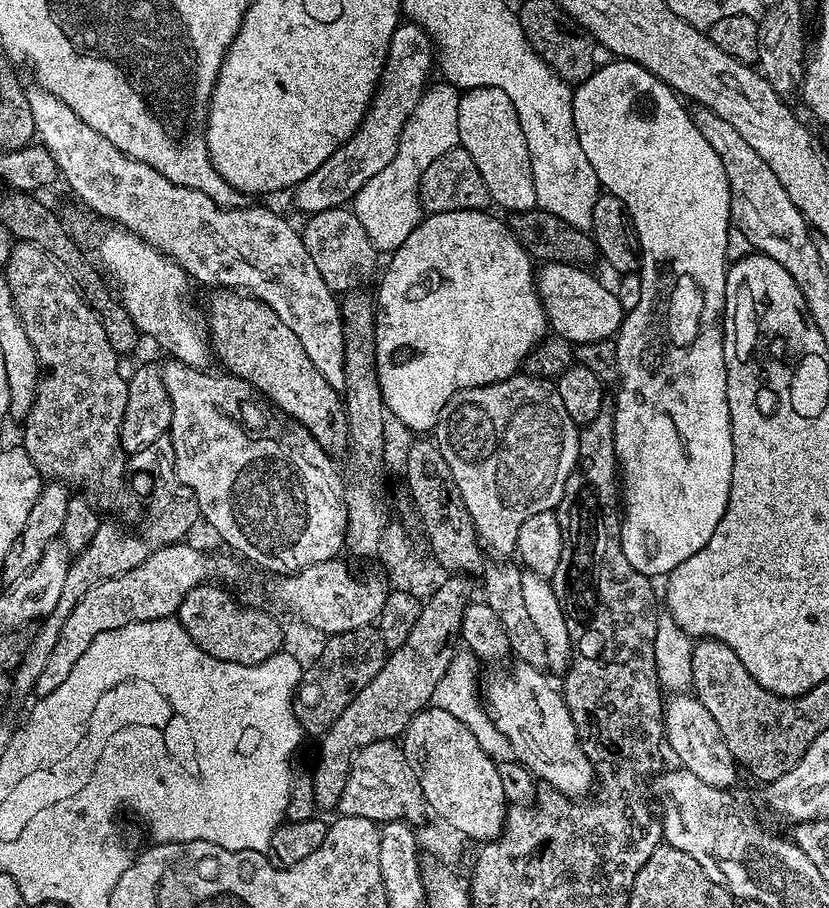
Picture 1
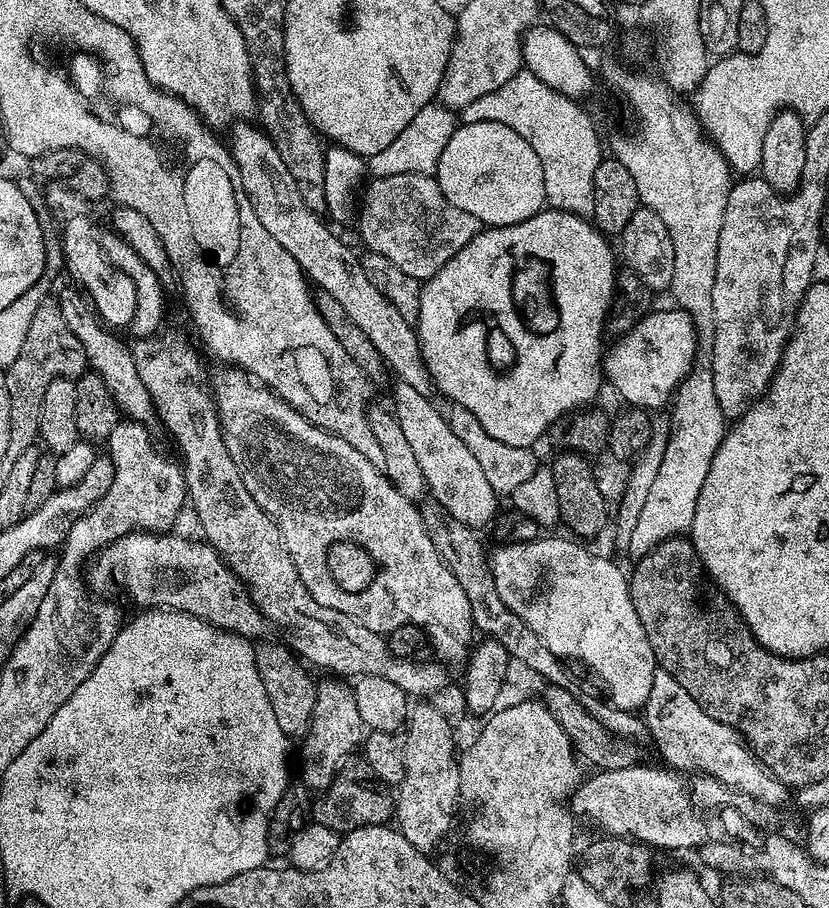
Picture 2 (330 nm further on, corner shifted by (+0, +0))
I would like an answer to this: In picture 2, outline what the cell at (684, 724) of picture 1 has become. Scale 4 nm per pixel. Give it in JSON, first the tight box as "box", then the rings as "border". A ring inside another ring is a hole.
{"box":[490,535,658,713],"border":[[[545,535],[543,538],[537,540],[522,541],[520,543],[504,542],[501,543],[502,546],[496,553],[491,553],[490,567],[492,569],[492,577],[496,583],[496,589],[498,590],[498,598],[502,598],[502,602],[505,606],[514,614],[518,614],[518,618],[522,618],[526,622],[526,626],[530,626],[530,630],[534,630],[534,634],[540,636],[540,641],[543,642],[554,655],[568,662],[573,662],[572,660],[581,660],[594,675],[601,676],[601,678],[608,683],[608,692],[612,695],[612,700],[610,700],[611,707],[631,713],[643,709],[644,703],[650,698],[650,686],[654,682],[654,674],[658,670],[658,665],[654,650],[646,638],[646,630],[638,618],[638,610],[634,610],[634,602],[628,593],[629,577],[614,561],[607,560],[604,556],[595,556],[594,553],[587,552],[587,550],[580,545],[583,543],[577,542],[572,538],[567,538],[568,540],[559,540],[556,536],[547,536],[548,535]]]}

